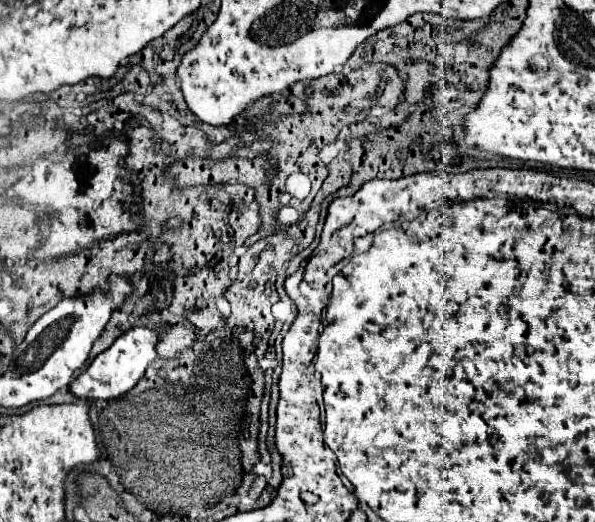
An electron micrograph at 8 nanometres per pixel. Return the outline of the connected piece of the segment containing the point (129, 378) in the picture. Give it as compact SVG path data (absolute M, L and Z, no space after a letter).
M146 327L130 329L128 333L120 335L110 349L100 353L90 363L90 367L68 385L68 391L78 399L94 399L94 401L110 401L124 395L138 383L146 367L156 359L156 343L158 343L158 333L154 333L152 329Z

